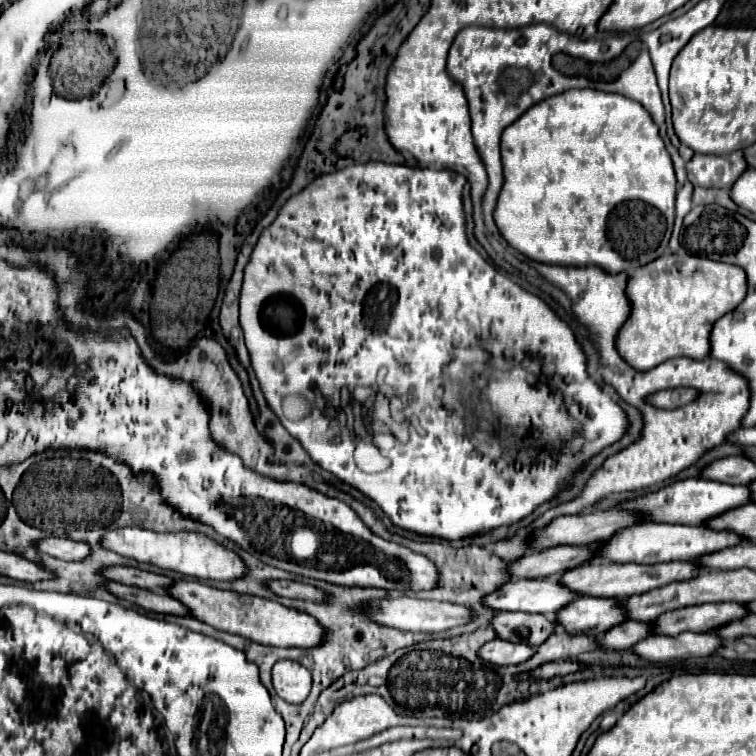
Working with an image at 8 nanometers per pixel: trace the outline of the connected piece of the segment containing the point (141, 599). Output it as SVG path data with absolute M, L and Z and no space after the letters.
M109 582L107 588L117 598L123 598L123 600L129 600L133 604L139 604L145 610L163 612L163 614L175 614L175 616L189 616L189 608L185 608L179 600L175 600L167 592L155 592L155 590L135 588L135 586L123 586L119 582Z

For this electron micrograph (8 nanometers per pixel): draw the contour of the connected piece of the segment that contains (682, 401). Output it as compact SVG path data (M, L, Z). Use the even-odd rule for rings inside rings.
M675 388L675 390L665 390L665 392L659 392L651 398L651 402L659 408L679 408L679 406L685 406L689 404L691 400L697 400L697 390L693 388Z

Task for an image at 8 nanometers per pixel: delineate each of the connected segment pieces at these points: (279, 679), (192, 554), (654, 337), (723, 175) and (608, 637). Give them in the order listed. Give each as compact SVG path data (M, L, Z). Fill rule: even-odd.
M281 660L273 670L273 688L289 704L303 704L311 692L311 672L299 662Z
M121 528L107 532L107 536L103 538L103 546L137 562L153 564L157 568L173 570L199 580L233 582L247 576L249 572L247 564L233 550L227 550L207 534L199 532L153 532L145 528Z
M687 253L667 254L645 264L629 278L627 296L633 312L619 332L619 354L633 368L651 370L677 356L707 358L711 354L713 322L745 300L747 274L739 266Z
M743 150L731 152L727 156L695 154L687 162L687 180L693 186L729 190L745 170L747 170L747 160Z
M627 620L611 632L607 632L599 644L603 648L613 648L613 650L623 650L623 648L633 648L637 642L649 638L655 634L655 624L653 622L641 622L641 620Z

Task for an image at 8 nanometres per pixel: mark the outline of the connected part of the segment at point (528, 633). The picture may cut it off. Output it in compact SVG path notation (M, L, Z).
M499 612L499 616L493 620L493 630L499 638L523 640L531 646L543 644L549 636L555 634L557 626L559 624L555 618L529 612Z

